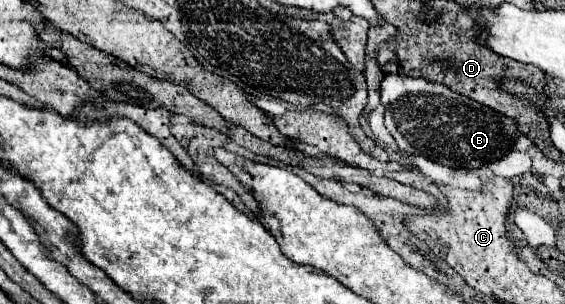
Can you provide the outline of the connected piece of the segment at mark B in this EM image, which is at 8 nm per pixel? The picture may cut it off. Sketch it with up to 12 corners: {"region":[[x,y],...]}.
{"region":[[387,75],[399,151],[479,169],[519,127],[441,83]]}

